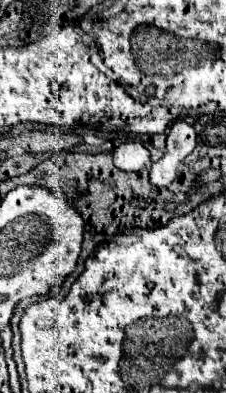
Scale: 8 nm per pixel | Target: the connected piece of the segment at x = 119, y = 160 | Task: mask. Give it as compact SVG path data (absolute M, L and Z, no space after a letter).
M126 142L114 150L114 166L120 170L142 170L150 160L148 150L138 142Z

